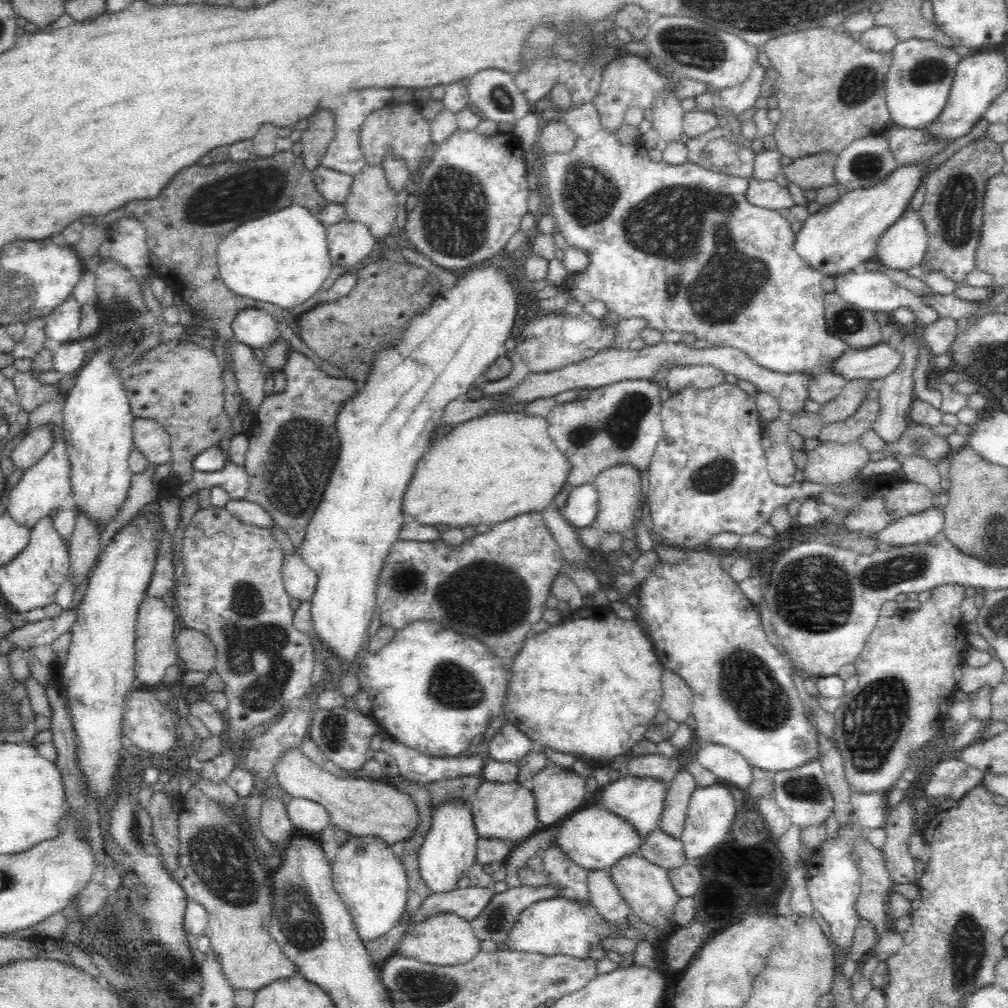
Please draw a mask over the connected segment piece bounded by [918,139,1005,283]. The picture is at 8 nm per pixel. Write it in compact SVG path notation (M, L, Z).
M988 139L972 141L925 178L926 196L918 210L928 235L923 264L944 272L945 277L955 283L964 281L964 276L975 269L974 256L982 230L986 182L1001 172L1004 163L1001 144Z

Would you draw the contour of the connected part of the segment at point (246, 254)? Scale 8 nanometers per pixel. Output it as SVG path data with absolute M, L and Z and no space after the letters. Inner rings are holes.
M298 204L242 223L217 246L217 266L222 282L232 293L272 303L278 308L293 308L314 296L330 276L327 227L316 215Z

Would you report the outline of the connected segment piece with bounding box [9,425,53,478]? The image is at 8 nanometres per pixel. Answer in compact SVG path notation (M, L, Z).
M43 425L17 444L9 456L16 469L14 478L24 471L30 470L44 454L47 454L48 450L53 448L52 440L53 433Z

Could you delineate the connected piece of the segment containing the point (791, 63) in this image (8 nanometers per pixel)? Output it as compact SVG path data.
M816 27L808 30L796 31L794 34L788 33L784 34L784 36L778 36L778 38L772 38L763 45L762 49L770 60L769 66L776 68L779 74L773 86L773 94L777 98L774 105L780 111L780 120L772 126L770 133L775 140L776 149L780 151L781 156L788 156L791 162L797 158L818 153L834 153L838 155L839 152L853 140L868 135L880 134L887 128L887 125L890 124L890 113L886 104L885 80L890 65L892 64L893 52L873 52L872 50L866 49L860 41L853 40L845 31L828 27Z

